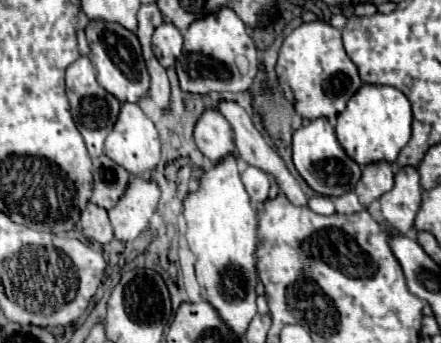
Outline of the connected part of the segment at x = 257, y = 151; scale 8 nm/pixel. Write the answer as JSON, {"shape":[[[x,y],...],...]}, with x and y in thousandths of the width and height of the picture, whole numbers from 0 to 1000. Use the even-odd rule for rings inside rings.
{"shape":[[[499,294],[499,300],[494,300],[494,324],[512,341],[512,353],[522,359],[522,370],[526,370],[526,382],[531,382],[531,423],[535,423],[540,458],[549,458],[562,481],[576,481],[576,487],[590,487],[594,499],[608,499],[608,504],[630,528],[639,563],[658,580],[658,592],[667,592],[667,598],[694,598],[698,580],[694,580],[689,557],[680,551],[676,528],[658,510],[658,499],[649,493],[639,458],[612,429],[612,417],[608,417],[608,411],[590,394],[590,382],[576,370],[576,359],[571,359],[567,329],[558,324],[558,312],[549,312],[540,294]]]}

